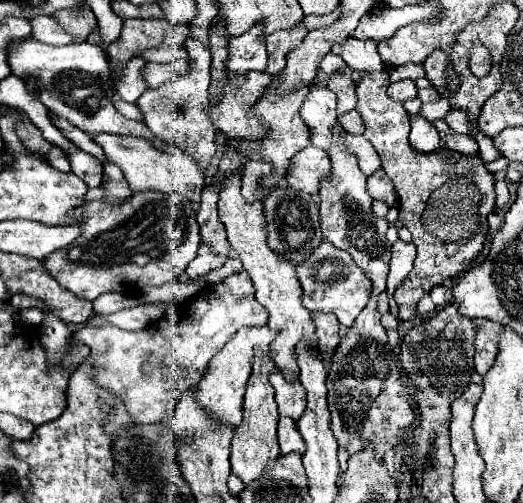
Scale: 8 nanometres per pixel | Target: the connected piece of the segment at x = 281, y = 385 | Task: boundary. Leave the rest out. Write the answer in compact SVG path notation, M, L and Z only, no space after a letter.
M276 370L274 376L270 376L270 382L276 390L276 402L278 402L278 414L288 416L294 422L298 422L306 410L306 392L300 386L300 382L286 382L282 372Z

